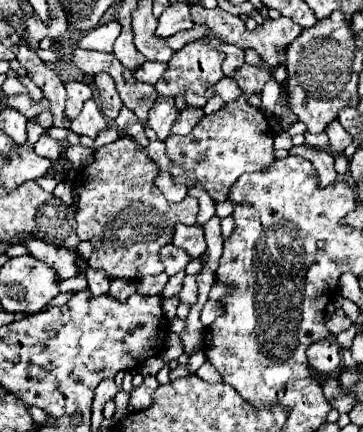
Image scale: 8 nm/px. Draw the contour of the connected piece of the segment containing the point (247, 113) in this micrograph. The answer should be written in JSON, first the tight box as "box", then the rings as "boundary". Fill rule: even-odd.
{"box":[166,61,274,201],"boundary":[[[264,61],[260,65],[244,63],[232,75],[241,89],[241,95],[236,101],[226,103],[216,113],[204,115],[200,119],[200,123],[194,125],[194,129],[188,135],[184,135],[184,137],[170,135],[166,139],[168,157],[174,163],[170,169],[170,175],[178,183],[184,183],[186,187],[200,183],[214,201],[222,201],[228,197],[232,183],[240,175],[262,171],[264,167],[268,167],[268,163],[274,161],[274,149],[272,149],[274,131],[270,127],[270,121],[260,109],[256,109],[248,103],[250,96],[261,93],[265,83],[273,75],[274,69],[270,69]],[[200,159],[202,159],[202,163],[200,163]],[[182,167],[186,167],[190,171],[188,177],[182,175]]]}

